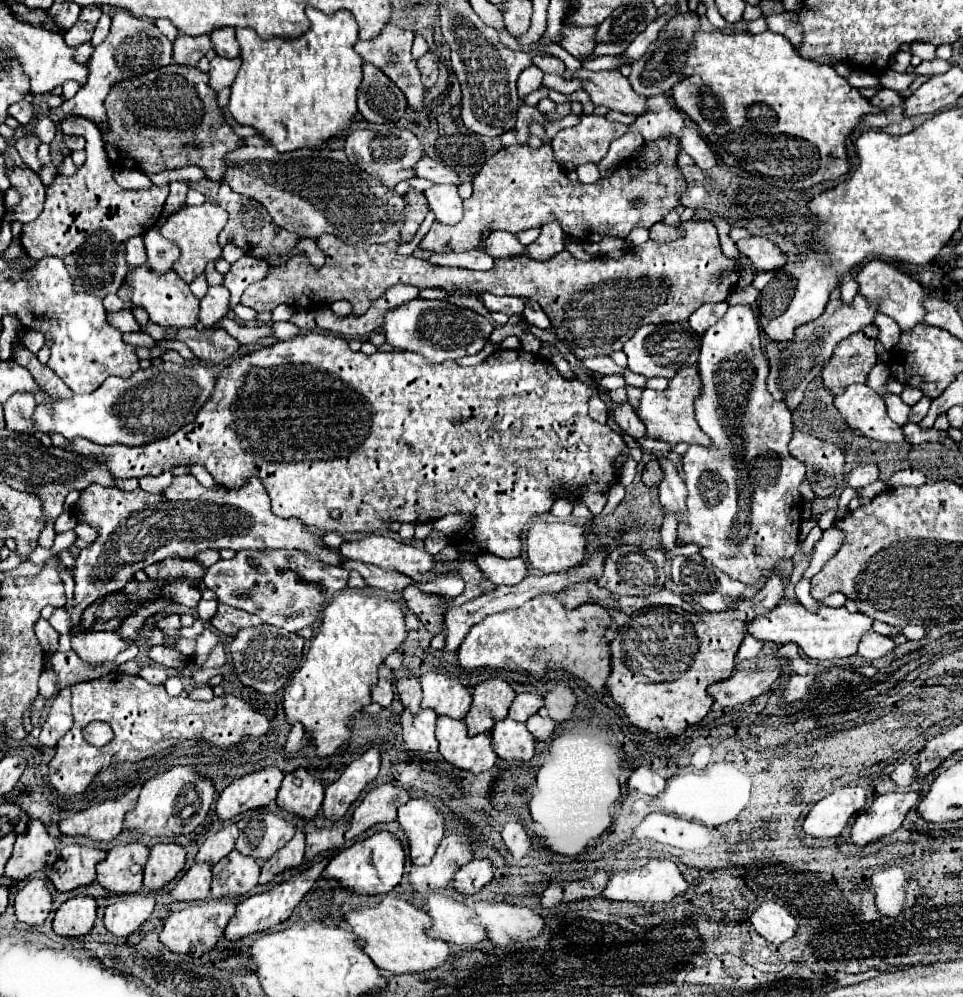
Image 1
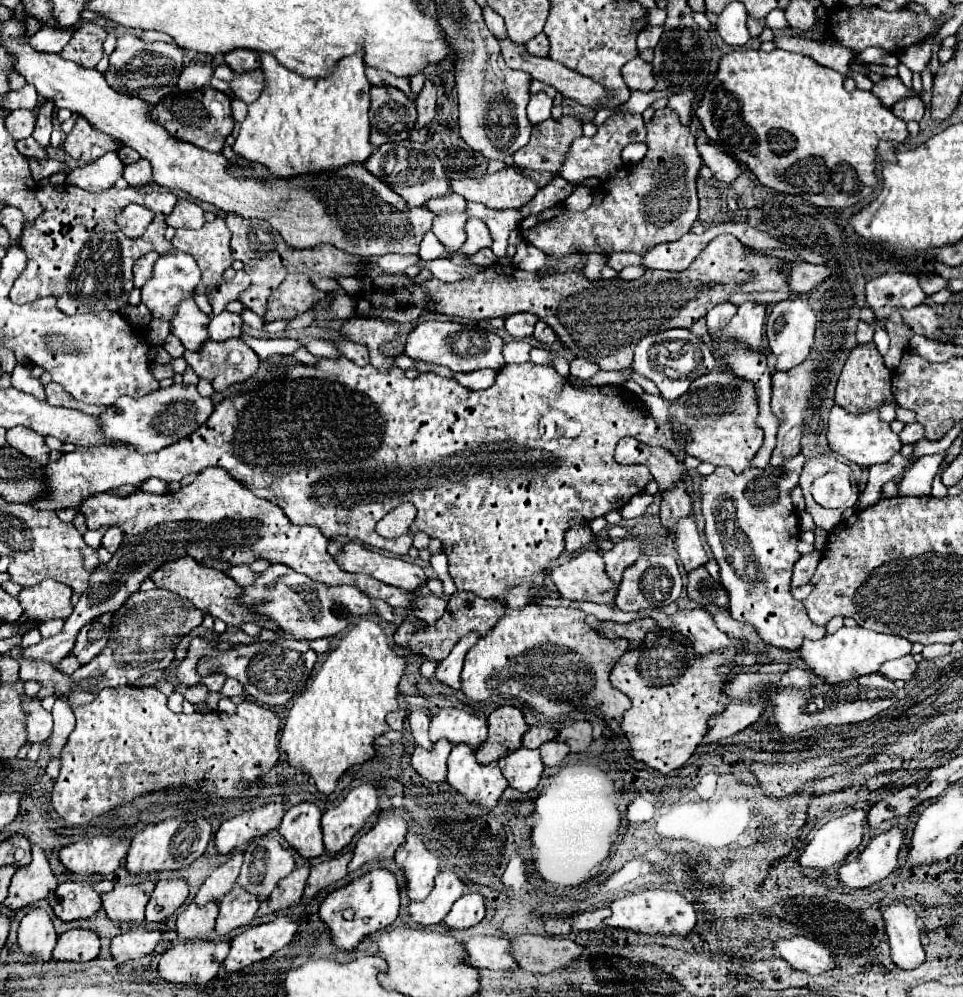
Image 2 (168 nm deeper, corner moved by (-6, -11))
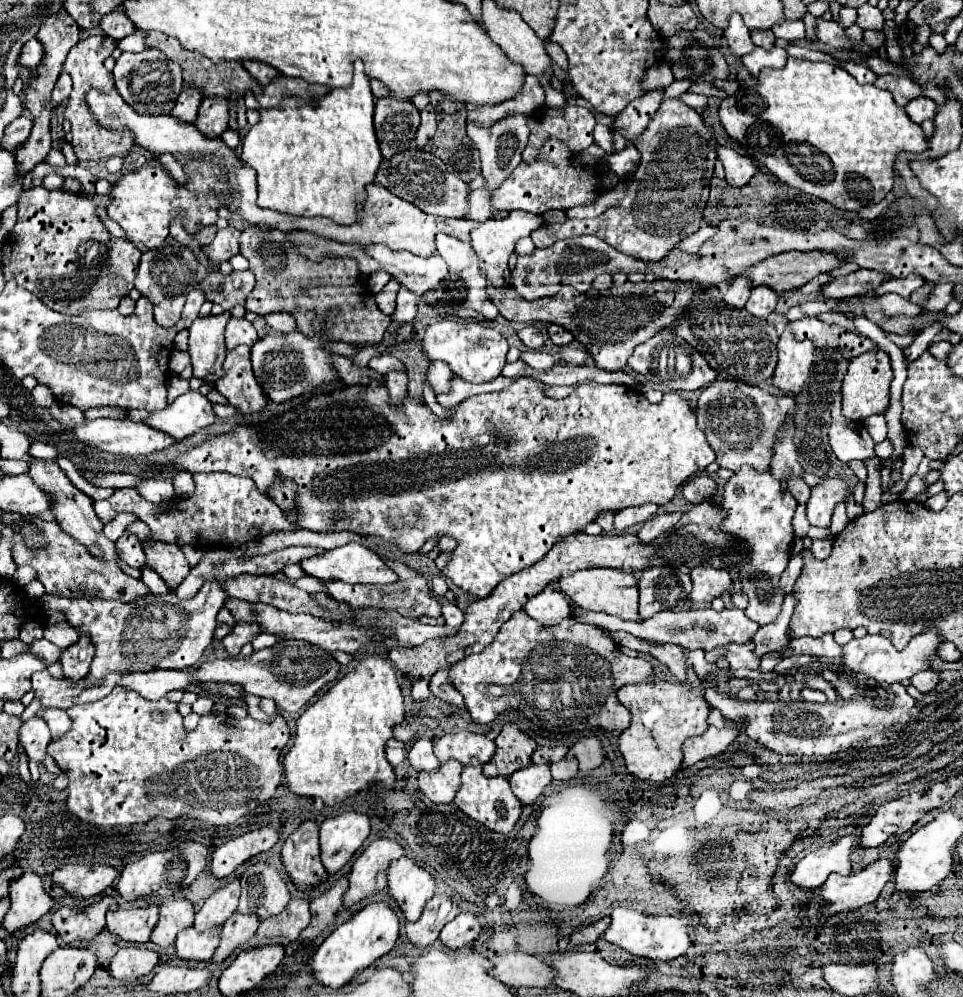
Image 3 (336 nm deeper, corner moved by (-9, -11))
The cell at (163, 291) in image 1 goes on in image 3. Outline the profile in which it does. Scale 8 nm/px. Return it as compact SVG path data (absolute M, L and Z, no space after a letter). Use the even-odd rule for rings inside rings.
M229 313L199 317L189 329L189 355L193 365L193 377L207 383L215 383L223 377L223 361L227 349L224 341L225 325Z

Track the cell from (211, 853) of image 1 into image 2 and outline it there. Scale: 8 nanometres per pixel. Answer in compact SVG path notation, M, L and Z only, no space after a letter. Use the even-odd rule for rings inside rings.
M234 853L230 855L230 859L222 865L218 865L202 883L198 895L196 895L196 903L204 905L208 901L220 901L236 883L238 875L240 875L240 867L242 867L242 853Z

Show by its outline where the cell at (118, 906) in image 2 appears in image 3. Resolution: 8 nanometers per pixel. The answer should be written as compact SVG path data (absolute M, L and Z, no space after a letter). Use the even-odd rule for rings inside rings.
M119 907L107 915L107 929L129 943L147 943L159 921L159 907Z

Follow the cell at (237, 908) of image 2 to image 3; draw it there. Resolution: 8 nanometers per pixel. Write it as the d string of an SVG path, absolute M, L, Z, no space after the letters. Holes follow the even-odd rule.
M233 913L233 917L221 927L221 933L219 933L221 943L213 955L213 963L221 965L227 957L231 957L237 947L241 947L247 939L251 939L255 935L257 927L259 927L257 917Z

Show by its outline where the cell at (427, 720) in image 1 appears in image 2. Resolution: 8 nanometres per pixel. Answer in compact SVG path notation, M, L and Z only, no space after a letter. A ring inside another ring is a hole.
M438 741L432 749L420 749L416 745L410 763L422 777L432 783L440 783L446 779L446 759L450 755L450 749L452 745L448 741Z

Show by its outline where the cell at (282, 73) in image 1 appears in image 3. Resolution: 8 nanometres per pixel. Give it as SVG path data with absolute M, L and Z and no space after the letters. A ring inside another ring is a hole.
M355 61L355 75L353 75L353 85L347 89L331 89L323 99L313 101L311 105L301 103L297 97L283 97L283 107L281 109L261 109L261 121L257 125L253 125L243 141L243 153L241 153L241 163L255 169L257 173L257 191L259 191L259 199L257 205L265 207L265 209L273 209L279 213L287 213L293 217L331 217L335 223L353 223L357 221L357 209L363 207L367 191L365 187L373 183L377 169L383 161L381 151L379 151L379 143L375 137L375 129L373 129L373 107L375 107L375 97L369 89L369 79L363 71L363 63Z

